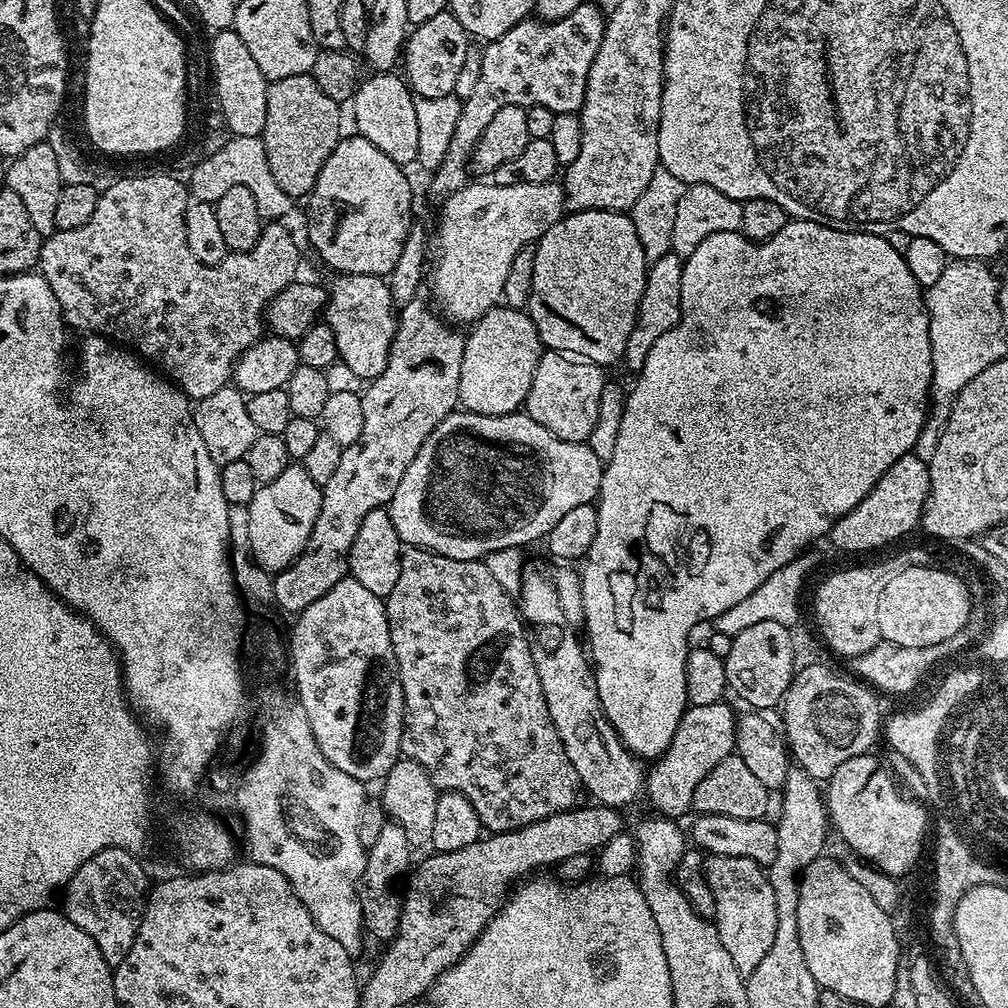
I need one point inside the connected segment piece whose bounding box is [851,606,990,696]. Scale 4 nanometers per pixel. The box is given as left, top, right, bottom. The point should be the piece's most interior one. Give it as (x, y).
(886, 667)

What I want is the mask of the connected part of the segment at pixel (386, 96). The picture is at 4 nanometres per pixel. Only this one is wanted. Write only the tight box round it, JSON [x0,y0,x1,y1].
[350,71,418,166]

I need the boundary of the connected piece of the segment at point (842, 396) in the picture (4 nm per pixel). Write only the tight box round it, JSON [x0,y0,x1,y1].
[580,219,931,762]

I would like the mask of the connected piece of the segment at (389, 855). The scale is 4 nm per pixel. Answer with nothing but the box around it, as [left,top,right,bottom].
[358,822,414,941]

